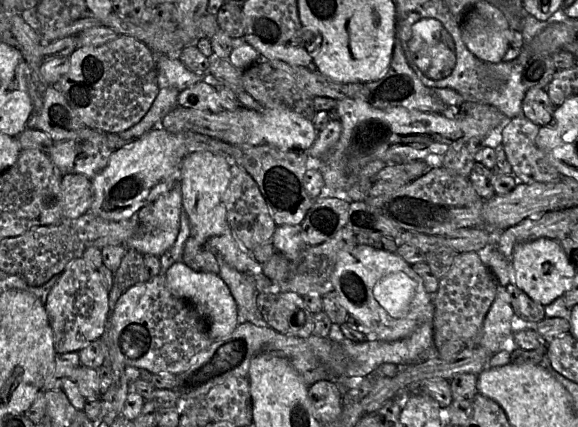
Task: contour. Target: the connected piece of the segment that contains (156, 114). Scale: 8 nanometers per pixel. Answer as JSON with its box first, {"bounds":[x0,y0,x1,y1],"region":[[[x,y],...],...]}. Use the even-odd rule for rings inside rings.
{"bounds":[118,87,179,141],"region":[[[159,87],[158,94],[144,117],[129,129],[118,133],[125,141],[135,141],[159,123],[164,115],[177,106],[179,91],[170,87]]]}

